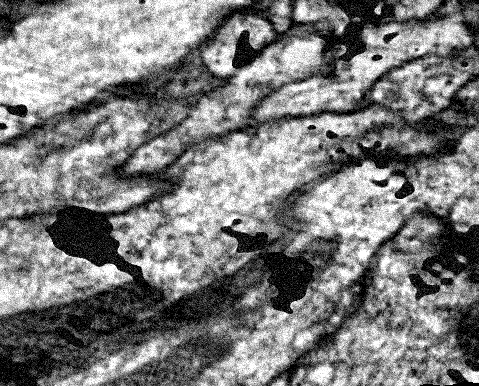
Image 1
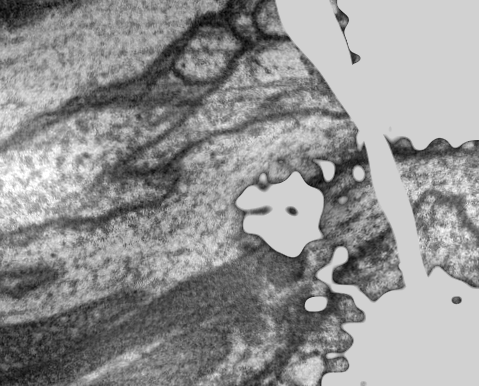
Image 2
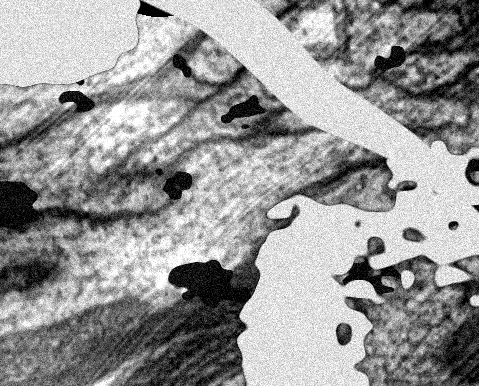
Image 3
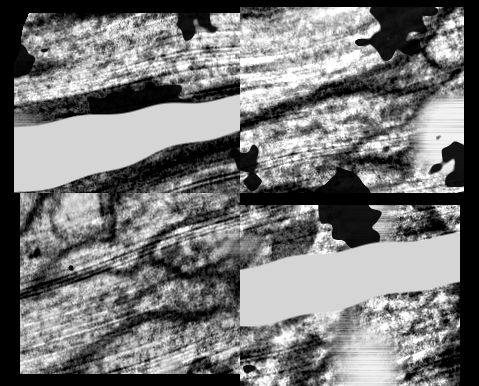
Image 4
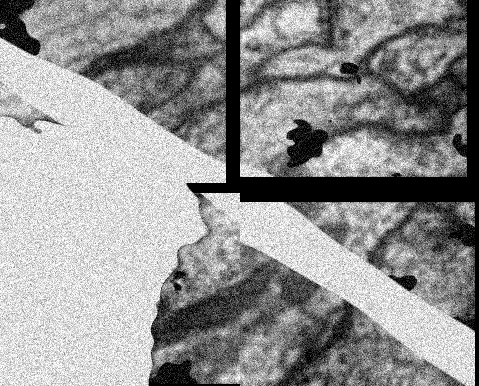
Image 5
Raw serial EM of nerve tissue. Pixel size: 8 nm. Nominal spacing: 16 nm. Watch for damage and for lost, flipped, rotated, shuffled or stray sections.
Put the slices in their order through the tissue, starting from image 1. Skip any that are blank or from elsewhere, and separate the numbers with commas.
1, 5, 4, 3, 2

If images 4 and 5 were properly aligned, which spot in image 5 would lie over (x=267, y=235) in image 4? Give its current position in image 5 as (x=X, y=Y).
(x=276, y=276)

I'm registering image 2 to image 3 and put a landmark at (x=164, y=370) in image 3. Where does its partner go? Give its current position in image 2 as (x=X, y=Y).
(x=160, y=364)

